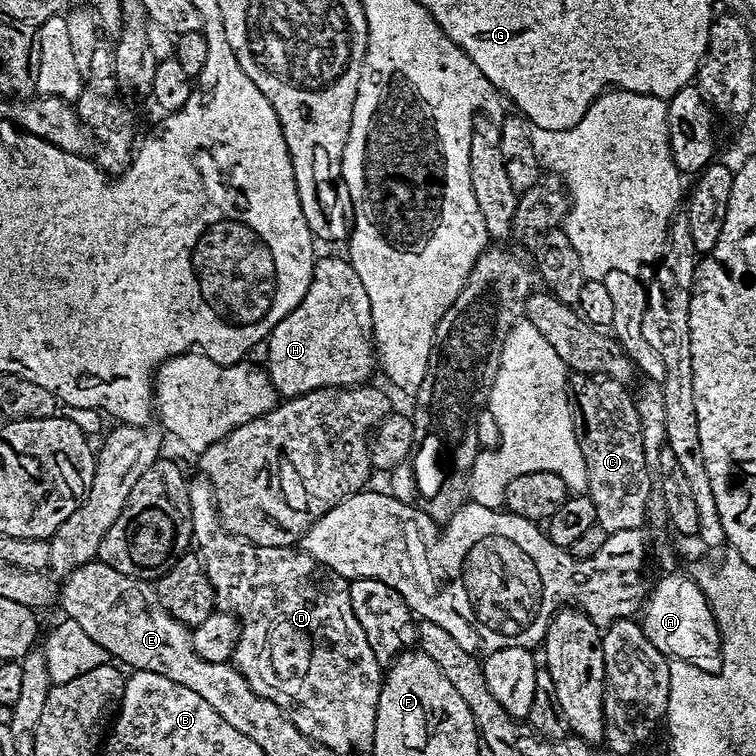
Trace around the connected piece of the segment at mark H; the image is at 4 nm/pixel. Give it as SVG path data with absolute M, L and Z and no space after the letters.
M324 256L315 261L312 266L312 277L310 278L310 286L306 290L306 294L302 298L302 302L298 302L298 306L294 306L294 310L290 310L286 314L286 318L282 318L282 322L278 322L278 326L272 328L272 333L266 337L266 349L268 348L268 366L266 373L268 380L272 383L273 390L281 397L291 398L293 396L304 396L308 392L314 392L319 388L351 388L360 386L365 383L364 380L371 374L372 368L374 372L374 345L370 339L370 321L368 318L368 299L366 292L362 290L362 282L358 282L358 274L354 274L351 263L347 259L339 260L336 256Z

